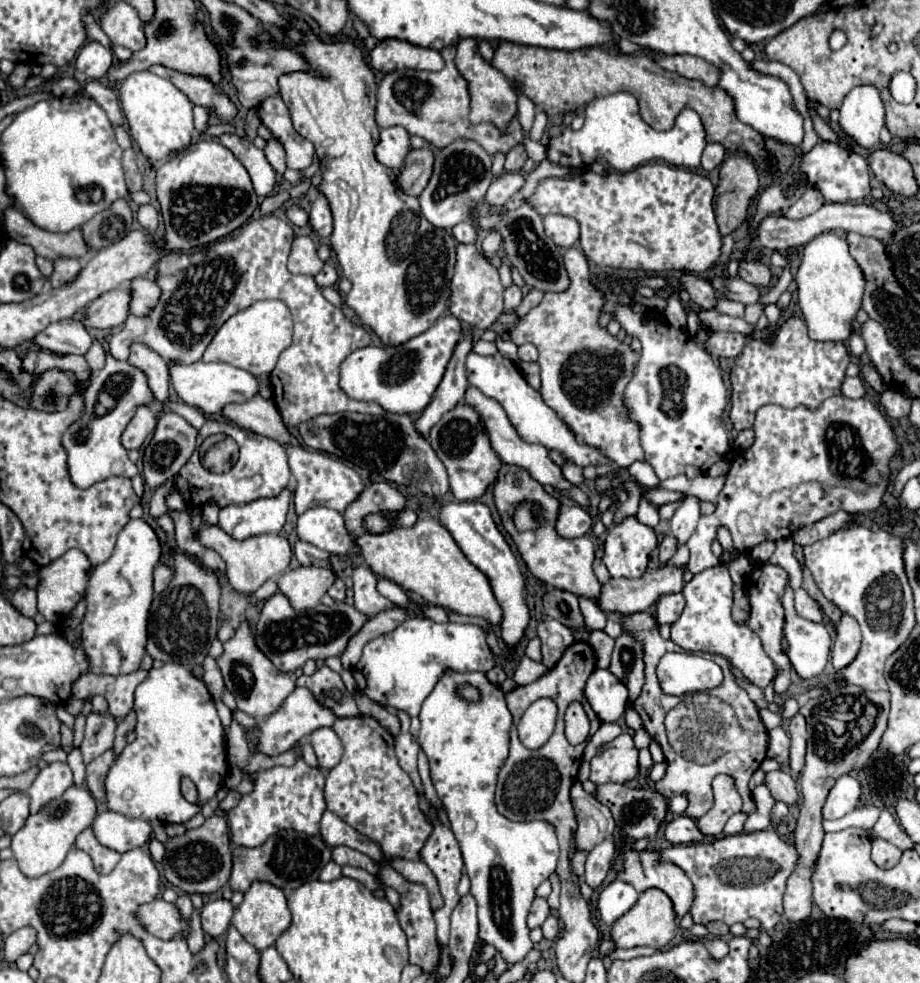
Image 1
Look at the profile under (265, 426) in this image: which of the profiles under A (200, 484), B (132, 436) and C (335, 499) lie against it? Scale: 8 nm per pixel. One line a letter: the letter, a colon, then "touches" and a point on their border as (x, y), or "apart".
A: touches (251, 430)
B: apart
C: touches (292, 444)

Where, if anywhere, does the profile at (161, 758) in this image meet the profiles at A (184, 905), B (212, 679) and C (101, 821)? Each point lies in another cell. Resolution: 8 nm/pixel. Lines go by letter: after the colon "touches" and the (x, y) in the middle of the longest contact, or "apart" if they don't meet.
A: apart
B: touches (208, 689)
C: touches (127, 815)

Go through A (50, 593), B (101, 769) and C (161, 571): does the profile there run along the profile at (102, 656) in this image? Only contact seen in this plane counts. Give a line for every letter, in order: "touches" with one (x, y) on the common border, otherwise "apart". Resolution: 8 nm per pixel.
A: touches (88, 582)
B: apart
C: touches (152, 577)

